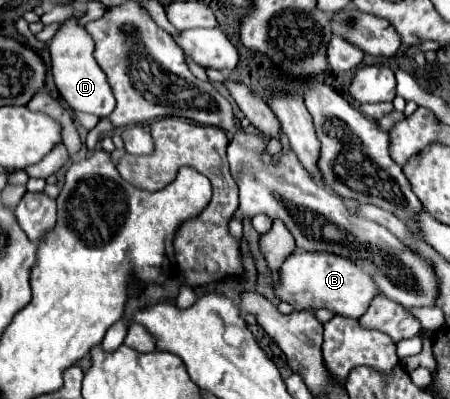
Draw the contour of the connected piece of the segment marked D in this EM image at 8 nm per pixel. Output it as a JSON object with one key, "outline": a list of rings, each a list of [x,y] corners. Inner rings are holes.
{"outline":[[[70,19],[70,21],[62,23],[62,27],[58,29],[58,33],[54,35],[54,39],[50,43],[52,75],[58,85],[60,95],[74,111],[92,113],[98,119],[104,119],[104,117],[108,117],[108,113],[114,111],[116,103],[114,103],[112,89],[106,81],[106,75],[100,69],[100,65],[96,63],[92,53],[94,53],[94,41],[92,41],[92,37],[88,37],[86,29],[78,25],[78,19]]]}

